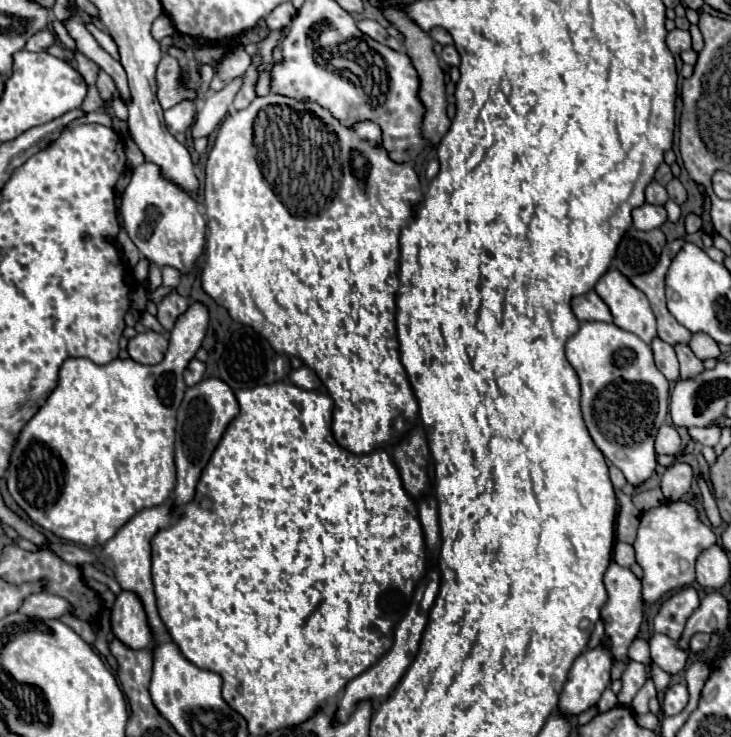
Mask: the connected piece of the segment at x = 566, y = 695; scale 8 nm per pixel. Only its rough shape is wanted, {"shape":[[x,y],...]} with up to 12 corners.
{"shape":[[602,646],[570,668],[556,712],[572,718],[596,706],[610,684]]}

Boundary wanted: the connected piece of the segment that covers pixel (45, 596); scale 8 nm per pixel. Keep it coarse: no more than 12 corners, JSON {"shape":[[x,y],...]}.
{"shape":[[48,592],[30,594],[18,608],[32,618],[60,618],[70,604]]}

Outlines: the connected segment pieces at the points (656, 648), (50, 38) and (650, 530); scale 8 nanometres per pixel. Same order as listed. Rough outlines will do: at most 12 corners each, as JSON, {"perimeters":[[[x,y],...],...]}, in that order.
{"perimeters":[[[652,634],[652,662],[682,672],[688,652],[664,634]],[[40,30],[28,38],[26,50],[40,52],[54,44],[52,30]],[[690,502],[640,516],[644,604],[694,582],[714,546]]]}

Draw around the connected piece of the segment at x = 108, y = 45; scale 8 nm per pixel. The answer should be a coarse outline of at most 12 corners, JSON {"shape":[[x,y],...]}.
{"shape":[[86,24],[96,42],[114,58],[120,60],[118,46],[110,34],[94,24]]}

